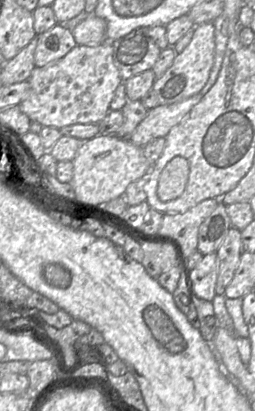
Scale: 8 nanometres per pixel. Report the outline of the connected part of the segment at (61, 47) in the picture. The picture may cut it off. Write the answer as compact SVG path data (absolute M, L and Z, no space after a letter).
M61 24L38 35L35 50L35 66L44 67L64 57L77 45L72 31Z

